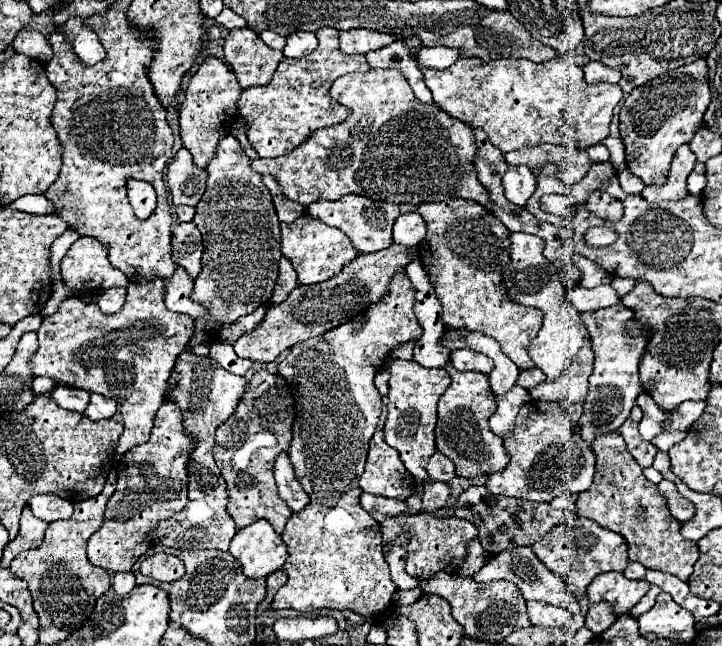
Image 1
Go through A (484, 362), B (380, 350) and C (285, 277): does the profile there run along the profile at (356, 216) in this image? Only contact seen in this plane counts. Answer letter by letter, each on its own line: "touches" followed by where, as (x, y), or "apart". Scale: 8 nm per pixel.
A: apart
B: apart
C: apart

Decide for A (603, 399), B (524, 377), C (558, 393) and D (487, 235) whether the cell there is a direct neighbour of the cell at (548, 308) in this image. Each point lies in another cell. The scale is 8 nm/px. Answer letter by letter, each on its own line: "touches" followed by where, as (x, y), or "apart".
A: touches (581, 320)
B: touches (541, 371)
C: touches (565, 368)
D: touches (520, 303)

